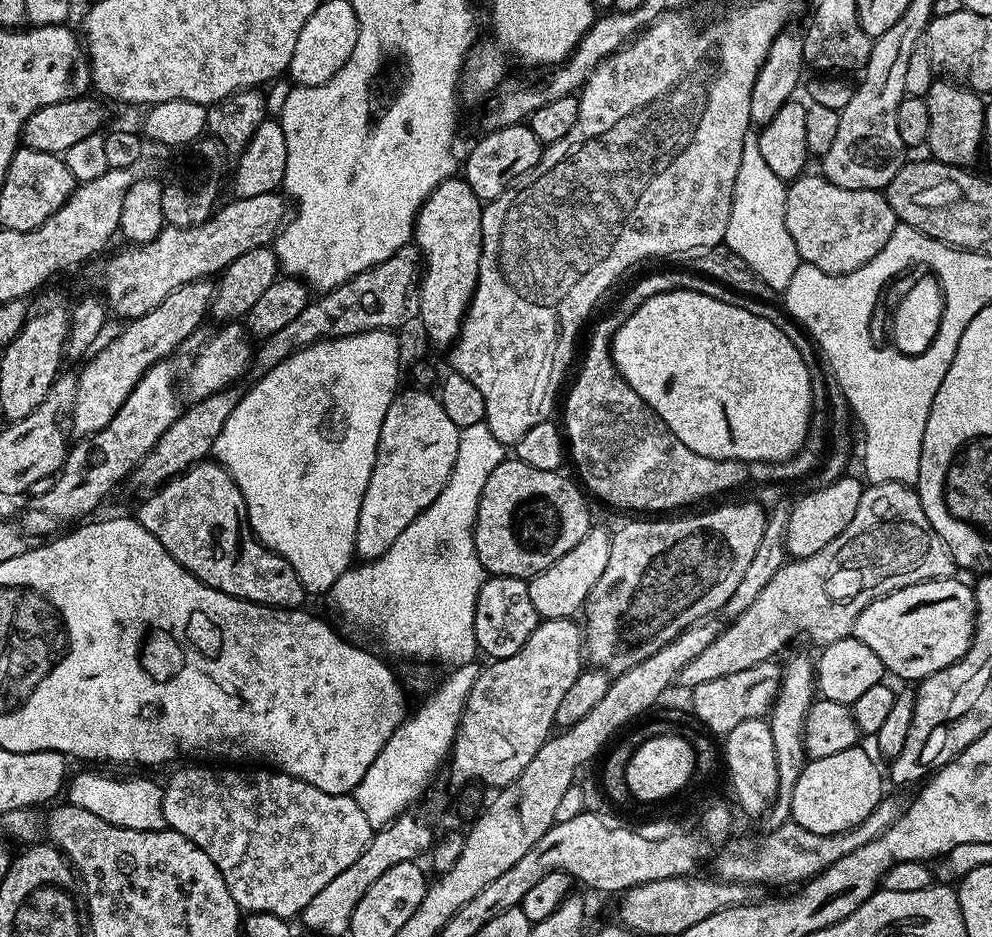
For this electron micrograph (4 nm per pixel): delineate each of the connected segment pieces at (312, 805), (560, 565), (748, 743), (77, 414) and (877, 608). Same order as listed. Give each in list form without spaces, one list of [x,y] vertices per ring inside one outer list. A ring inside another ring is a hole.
[[[196,766],[200,768],[180,768],[172,777],[169,778],[168,784],[163,785],[164,790],[164,822],[171,831],[182,834],[194,842],[206,854],[210,854],[210,862],[218,866],[222,878],[226,882],[226,890],[230,890],[230,898],[245,913],[265,912],[275,916],[285,918],[299,917],[304,908],[318,894],[318,890],[323,890],[325,886],[330,886],[346,866],[354,866],[358,858],[368,848],[369,842],[374,835],[374,825],[368,821],[366,814],[362,814],[359,799],[351,795],[335,796],[326,794],[326,790],[318,790],[318,786],[310,786],[310,782],[302,782],[298,778],[288,776],[284,772],[269,770],[264,766],[256,766],[251,772],[248,766]]]
[[[593,526],[588,529],[586,538],[574,546],[567,554],[562,554],[554,566],[542,570],[528,580],[530,602],[534,602],[534,610],[546,620],[567,620],[575,617],[576,611],[583,609],[588,603],[588,595],[594,590],[598,578],[602,578],[602,570],[606,570],[606,561],[610,559],[609,529]]]
[[[764,718],[738,722],[722,740],[722,764],[728,767],[728,780],[736,795],[735,807],[748,816],[763,817],[776,802],[778,795],[778,762],[774,754],[772,725]],[[724,744],[724,748],[723,748]]]
[[[209,279],[183,284],[167,295],[154,310],[131,319],[127,323],[129,325],[123,327],[108,345],[97,349],[77,375],[71,433],[83,438],[108,425],[133,392],[142,374],[157,361],[171,357],[172,352],[193,334],[204,316],[207,317],[214,297],[215,285]]]
[[[957,578],[947,580],[927,580],[906,586],[902,590],[894,590],[890,594],[881,596],[879,600],[872,600],[858,614],[852,624],[852,636],[860,640],[883,662],[885,669],[896,676],[901,676],[904,682],[916,680],[922,682],[930,674],[950,666],[966,654],[972,644],[972,632],[976,628],[976,594]]]

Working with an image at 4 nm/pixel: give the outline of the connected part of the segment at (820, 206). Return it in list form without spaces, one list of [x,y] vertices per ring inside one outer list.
[[[801,174],[791,181],[786,194],[786,230],[798,246],[801,261],[831,276],[866,266],[890,242],[898,223],[887,195],[880,190],[842,189],[821,174],[808,175]]]

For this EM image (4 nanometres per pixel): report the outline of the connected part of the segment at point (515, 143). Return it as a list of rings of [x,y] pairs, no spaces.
[[[515,124],[499,128],[493,132],[484,132],[481,140],[468,152],[468,161],[463,161],[462,176],[468,181],[470,190],[482,202],[496,200],[517,178],[526,175],[534,166],[538,166],[542,145],[534,130],[527,124]]]

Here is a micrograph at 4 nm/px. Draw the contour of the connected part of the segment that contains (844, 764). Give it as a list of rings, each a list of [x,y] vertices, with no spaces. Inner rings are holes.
[[[857,746],[842,750],[842,754],[830,754],[830,758],[808,760],[792,795],[791,823],[814,830],[814,834],[838,834],[858,826],[885,795],[876,764]]]

